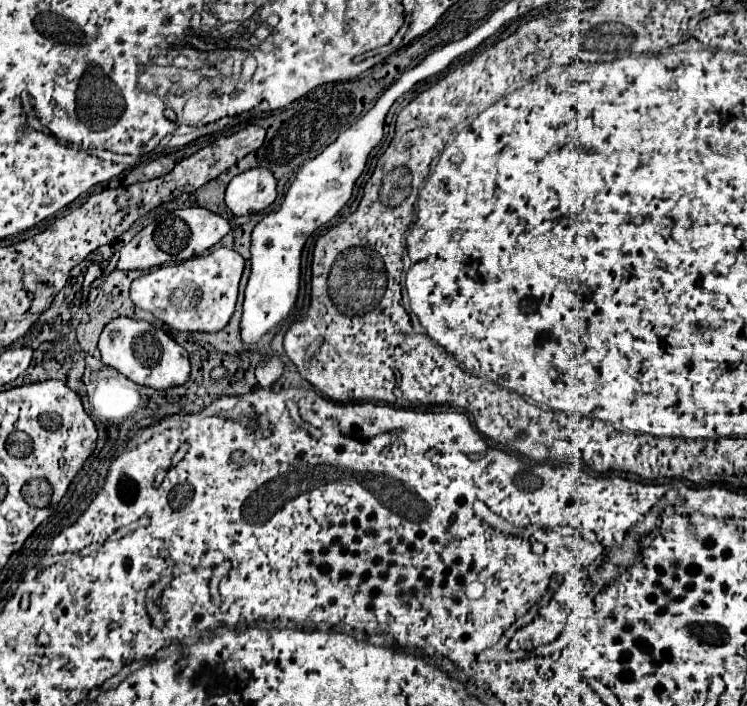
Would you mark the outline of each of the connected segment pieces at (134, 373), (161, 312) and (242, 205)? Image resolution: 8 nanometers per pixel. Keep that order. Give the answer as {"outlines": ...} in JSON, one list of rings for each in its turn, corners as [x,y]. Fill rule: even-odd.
{"outlines":[[[[133,318],[111,320],[101,332],[99,350],[107,366],[119,370],[133,382],[155,390],[169,390],[175,386],[183,386],[191,376],[187,350],[181,348],[165,330],[155,328],[143,320],[133,320]]],[[[217,248],[209,254],[189,258],[179,266],[161,266],[155,272],[139,276],[131,284],[131,300],[137,308],[151,312],[177,332],[221,332],[235,312],[243,268],[245,260],[241,254]]],[[[251,168],[237,174],[225,192],[227,208],[235,216],[261,212],[275,202],[277,180],[267,168]]]]}

